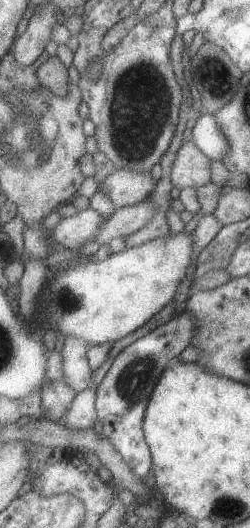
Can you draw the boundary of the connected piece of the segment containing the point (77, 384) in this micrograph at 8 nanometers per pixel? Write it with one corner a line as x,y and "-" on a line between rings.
72,335
63,336
63,345
59,351
62,357
62,372
65,381
76,392
84,390
90,385
89,367
86,351
90,345
82,339

